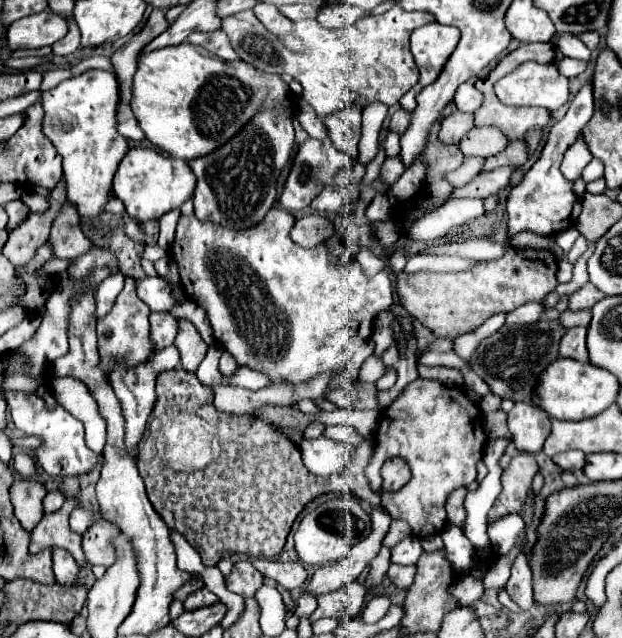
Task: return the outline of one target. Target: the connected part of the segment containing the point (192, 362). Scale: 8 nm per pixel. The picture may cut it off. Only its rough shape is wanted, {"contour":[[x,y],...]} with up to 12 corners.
{"contour":[[177,319],[185,371],[197,371],[207,345],[191,321]]}

